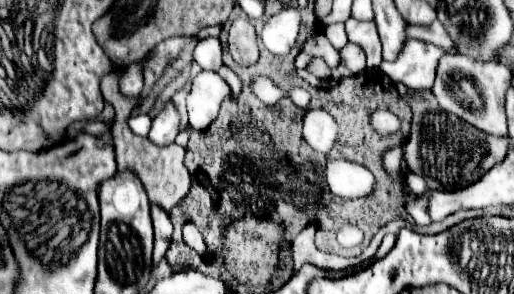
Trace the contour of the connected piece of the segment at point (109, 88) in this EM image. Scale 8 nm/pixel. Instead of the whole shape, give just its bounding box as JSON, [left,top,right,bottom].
[102,75,190,211]

